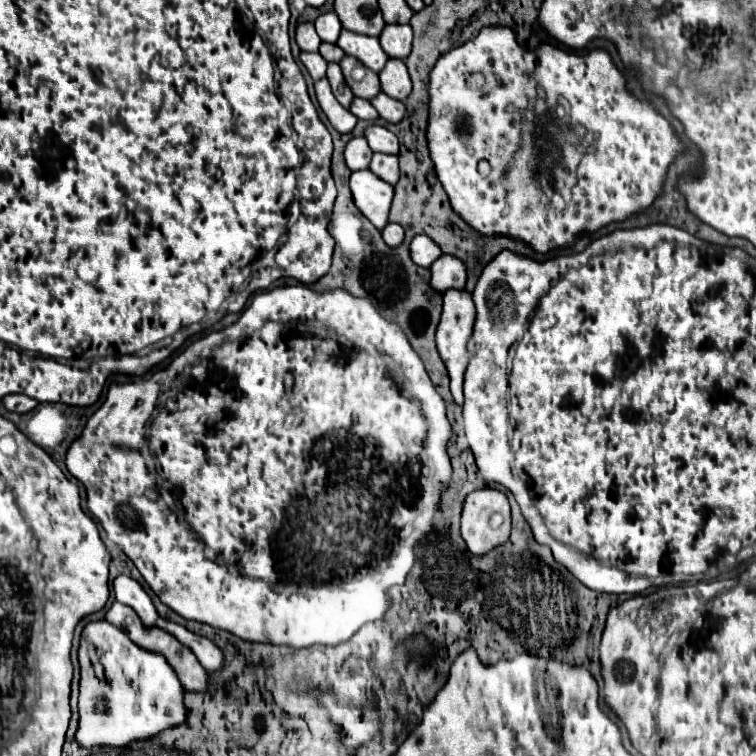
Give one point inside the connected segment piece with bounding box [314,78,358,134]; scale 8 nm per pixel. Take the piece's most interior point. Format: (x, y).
(343, 120)

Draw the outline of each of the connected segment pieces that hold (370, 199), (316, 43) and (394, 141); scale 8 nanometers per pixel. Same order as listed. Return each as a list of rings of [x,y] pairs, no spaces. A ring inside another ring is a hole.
[[[358,170],[358,172],[352,172],[350,176],[350,190],[358,210],[378,230],[382,230],[388,224],[394,186],[378,178],[372,170]]]
[[[304,22],[296,28],[296,42],[298,42],[300,50],[304,50],[304,52],[318,52],[318,48],[322,44],[312,22]]]
[[[368,126],[366,132],[364,132],[364,138],[368,140],[370,148],[374,152],[384,152],[384,154],[398,154],[400,150],[400,142],[398,142],[398,136],[390,130],[386,130],[384,126]]]

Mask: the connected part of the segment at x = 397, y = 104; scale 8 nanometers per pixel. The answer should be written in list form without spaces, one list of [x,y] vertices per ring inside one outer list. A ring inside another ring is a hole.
[[[380,92],[376,98],[372,98],[370,100],[372,102],[372,106],[378,110],[378,114],[384,118],[384,120],[388,120],[388,122],[400,122],[402,118],[404,118],[404,112],[406,112],[406,108],[404,108],[404,104],[400,102],[400,100],[394,100],[394,98],[390,98],[390,96],[386,96],[384,92]]]

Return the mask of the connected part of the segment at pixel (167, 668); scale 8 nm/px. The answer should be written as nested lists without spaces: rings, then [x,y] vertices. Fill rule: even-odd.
[[[106,620],[86,624],[82,636],[94,646],[102,672],[94,672],[87,646],[80,646],[80,720],[76,730],[78,746],[126,748],[132,742],[154,738],[162,730],[188,722],[188,708],[184,704],[186,690],[178,680],[176,670],[166,662],[164,656],[136,646],[128,634],[124,634],[124,630],[112,626]],[[102,702],[106,702],[106,712],[102,710]]]

